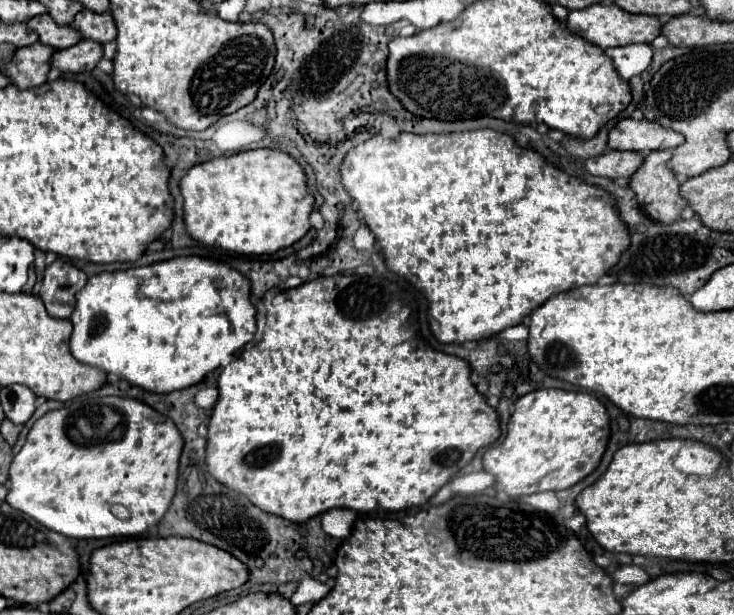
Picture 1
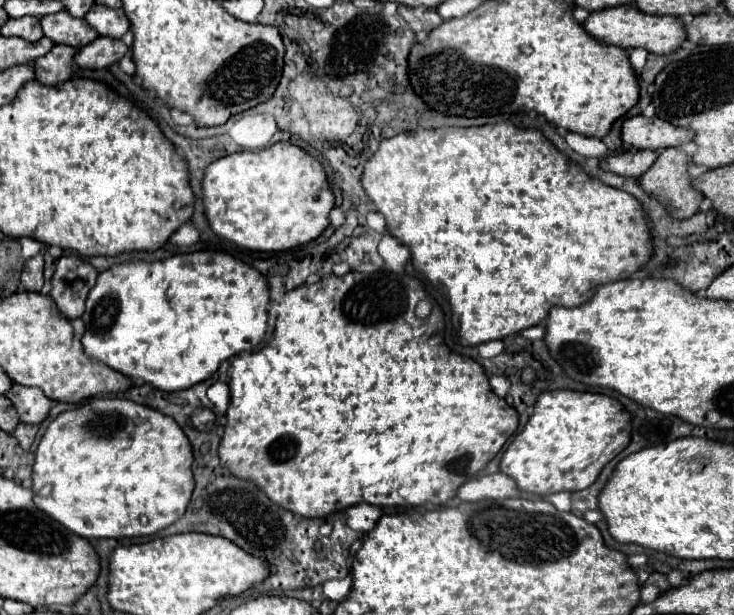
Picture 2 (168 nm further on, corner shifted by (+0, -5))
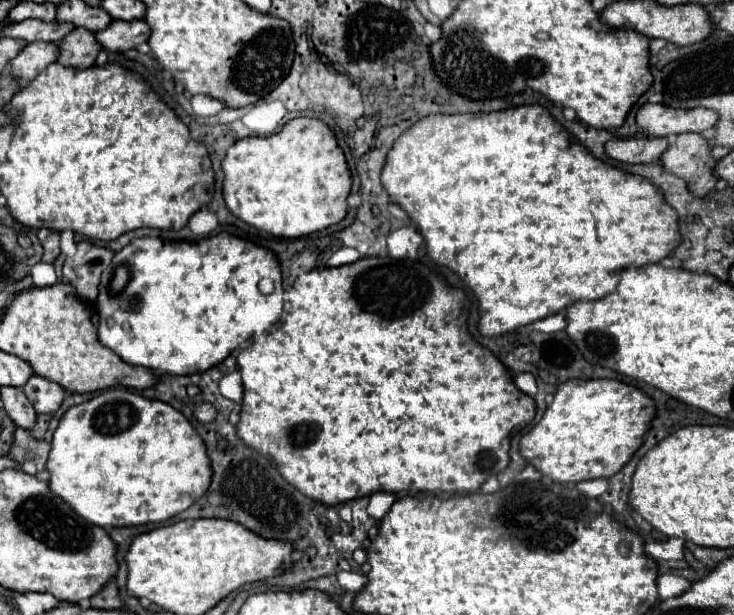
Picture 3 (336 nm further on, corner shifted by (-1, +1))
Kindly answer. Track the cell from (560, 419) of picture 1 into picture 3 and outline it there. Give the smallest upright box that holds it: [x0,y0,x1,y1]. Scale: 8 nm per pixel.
[521,379,655,483]

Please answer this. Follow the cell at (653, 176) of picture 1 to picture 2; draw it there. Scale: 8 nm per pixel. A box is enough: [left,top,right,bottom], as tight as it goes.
[638,147,704,219]

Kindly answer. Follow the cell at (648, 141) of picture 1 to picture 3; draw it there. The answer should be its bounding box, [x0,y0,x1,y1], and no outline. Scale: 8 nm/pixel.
[637,103,717,137]

